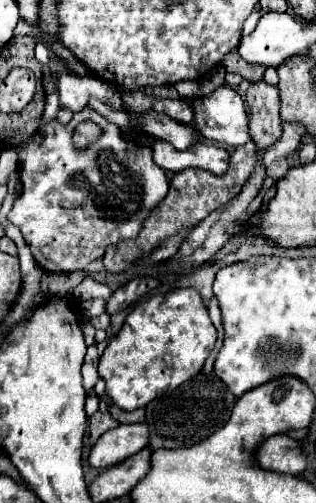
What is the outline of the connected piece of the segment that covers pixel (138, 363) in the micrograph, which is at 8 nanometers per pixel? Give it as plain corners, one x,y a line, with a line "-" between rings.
196,289
156,293
128,313
122,329
100,357
98,373
106,381
106,395
124,411
146,407
152,399
200,373
214,343
216,327

